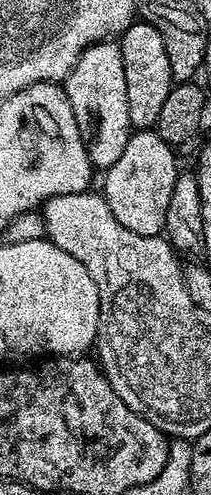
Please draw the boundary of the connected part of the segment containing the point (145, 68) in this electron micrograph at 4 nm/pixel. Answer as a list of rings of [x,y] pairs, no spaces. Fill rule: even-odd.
[[[135,21],[128,30],[122,32],[120,46],[124,61],[124,81],[128,85],[128,117],[131,128],[153,128],[174,83],[168,65],[168,49],[164,49],[164,37],[160,37],[160,29],[156,29],[156,25]]]

